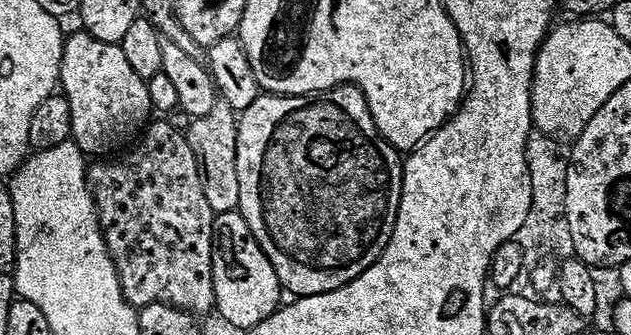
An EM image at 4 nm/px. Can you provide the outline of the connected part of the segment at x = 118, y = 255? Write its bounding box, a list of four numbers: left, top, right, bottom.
[89,121,216,315]

